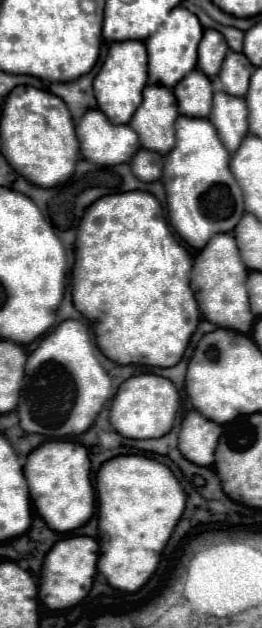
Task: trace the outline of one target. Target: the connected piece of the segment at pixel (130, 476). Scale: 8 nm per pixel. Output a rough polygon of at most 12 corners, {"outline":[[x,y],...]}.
{"outline":[[147,456],[97,472],[99,572],[137,592],[185,508]]}

